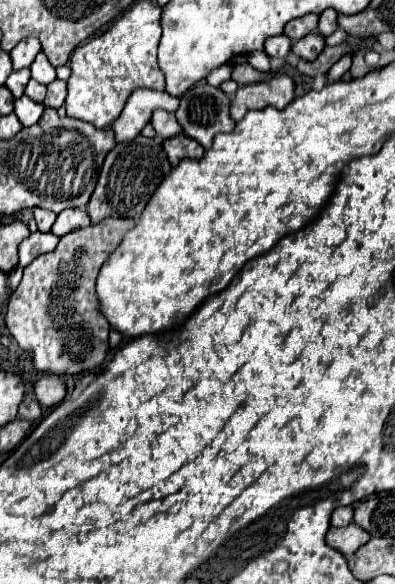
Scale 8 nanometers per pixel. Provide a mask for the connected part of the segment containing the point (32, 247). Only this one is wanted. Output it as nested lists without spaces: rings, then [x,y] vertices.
[[[34,232],[30,234],[26,240],[22,240],[20,244],[20,268],[26,268],[36,256],[46,254],[50,250],[56,248],[58,244],[58,236],[54,236],[52,232]]]

